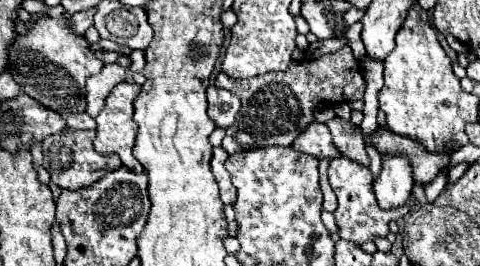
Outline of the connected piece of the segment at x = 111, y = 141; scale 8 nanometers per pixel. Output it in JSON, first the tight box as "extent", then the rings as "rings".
{"extent":[94,82,142,172],"rings":[[[122,82],[122,84],[118,84],[118,86],[110,92],[104,110],[96,116],[98,128],[96,128],[96,140],[94,140],[94,150],[96,150],[98,154],[110,154],[110,152],[114,152],[114,154],[118,154],[118,156],[122,158],[122,164],[124,164],[124,166],[128,166],[128,168],[132,168],[132,170],[136,170],[136,172],[142,170],[140,162],[132,156],[132,148],[134,148],[134,142],[136,142],[136,134],[138,134],[138,126],[136,126],[134,120],[132,120],[132,112],[134,112],[132,102],[134,102],[134,98],[136,98],[138,94],[140,94],[140,86],[134,84],[134,82],[132,82],[132,84]]]}

